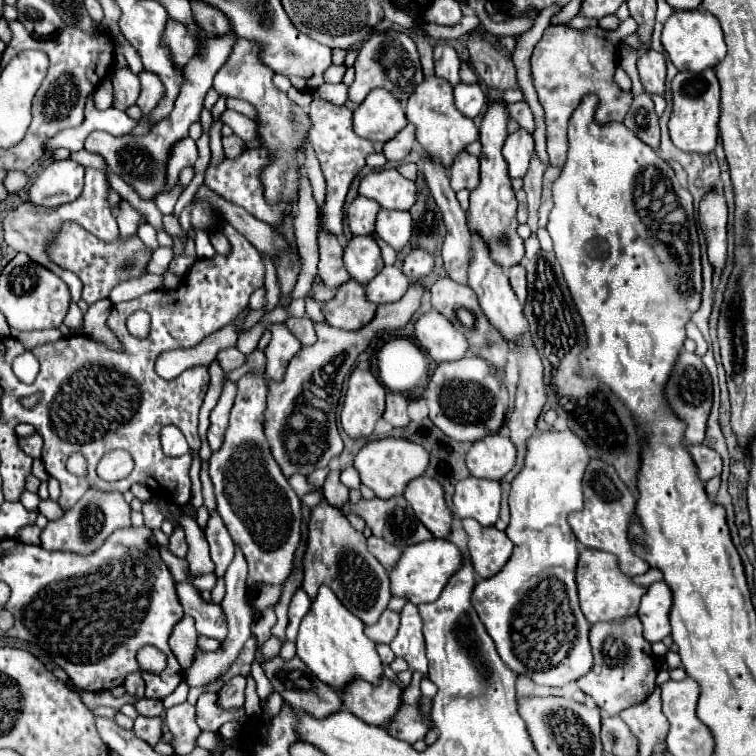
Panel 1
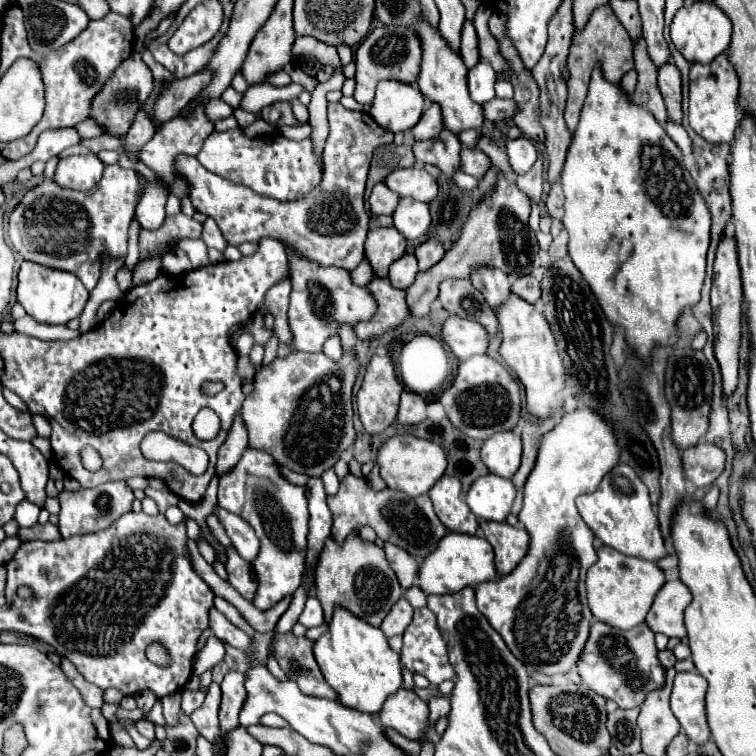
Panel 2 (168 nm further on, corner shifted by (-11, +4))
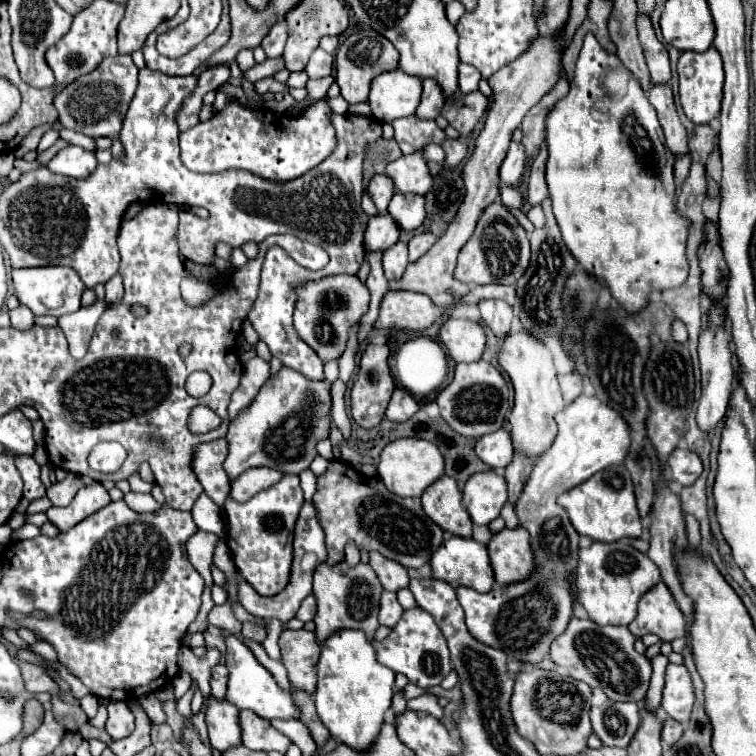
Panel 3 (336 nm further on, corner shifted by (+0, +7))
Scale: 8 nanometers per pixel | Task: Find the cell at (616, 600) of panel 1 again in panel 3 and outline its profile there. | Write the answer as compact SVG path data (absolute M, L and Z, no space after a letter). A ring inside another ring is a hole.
M597 541L587 549L579 549L577 595L579 603L589 613L589 619L597 625L629 625L637 615L637 601L641 595L659 581L659 567L645 553L631 547L629 541Z

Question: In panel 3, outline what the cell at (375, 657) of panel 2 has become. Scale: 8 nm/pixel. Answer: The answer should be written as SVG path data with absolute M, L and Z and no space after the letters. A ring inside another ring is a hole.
M341 629L337 633L333 633L323 645L321 645L321 657L317 663L317 691L315 691L315 705L317 705L317 715L321 719L321 723L329 729L329 733L339 739L341 743L345 743L347 747L355 749L355 751L367 751L383 725L383 715L385 711L391 707L391 699L393 699L393 681L395 681L395 673L387 667L383 667L377 659L375 659L375 647L367 641L365 633L353 631L353 629Z

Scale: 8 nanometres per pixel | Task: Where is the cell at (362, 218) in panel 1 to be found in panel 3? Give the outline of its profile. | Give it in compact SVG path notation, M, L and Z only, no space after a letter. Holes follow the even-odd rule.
M375 175L369 185L367 185L367 191L371 195L371 199L375 201L379 213L387 213L387 205L395 193L395 185L393 181L389 181L387 175Z

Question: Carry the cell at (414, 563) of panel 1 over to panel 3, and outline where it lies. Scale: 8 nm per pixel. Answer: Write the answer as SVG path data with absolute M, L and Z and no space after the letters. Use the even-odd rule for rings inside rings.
M449 535L443 545L433 553L431 557L431 567L433 567L433 579L441 579L453 587L465 585L471 587L479 593L487 593L493 589L495 585L495 577L493 577L493 567L487 555L487 545L477 543L475 539L465 539L465 537L457 537L457 535Z

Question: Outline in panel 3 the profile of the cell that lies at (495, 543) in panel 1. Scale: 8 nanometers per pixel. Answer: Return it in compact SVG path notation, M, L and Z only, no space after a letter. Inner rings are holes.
M525 527L503 529L489 541L489 557L499 585L511 585L529 579L535 571L535 557Z

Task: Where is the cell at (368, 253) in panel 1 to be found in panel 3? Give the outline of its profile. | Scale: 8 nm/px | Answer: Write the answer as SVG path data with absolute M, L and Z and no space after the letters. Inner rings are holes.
M389 213L369 217L365 231L365 249L369 251L389 249L399 241L399 231L401 231L399 225L393 221L393 217L389 217Z

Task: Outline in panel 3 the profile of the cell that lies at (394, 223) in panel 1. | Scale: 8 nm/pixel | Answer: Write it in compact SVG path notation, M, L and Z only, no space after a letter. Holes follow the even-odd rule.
M395 193L389 203L389 213L401 229L417 229L425 219L425 199L415 193Z

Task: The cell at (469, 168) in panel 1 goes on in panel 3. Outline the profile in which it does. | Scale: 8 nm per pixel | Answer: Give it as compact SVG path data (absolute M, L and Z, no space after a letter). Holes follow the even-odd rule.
M447 139L441 147L445 151L447 167L459 167L459 163L467 157L467 143L463 139Z

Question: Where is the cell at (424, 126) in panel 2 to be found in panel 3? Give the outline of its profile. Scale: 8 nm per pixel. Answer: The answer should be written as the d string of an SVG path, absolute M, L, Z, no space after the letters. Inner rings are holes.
M433 79L423 81L423 95L421 103L417 107L417 115L421 119L435 119L441 113L441 107L445 103L445 95L441 93L441 87Z

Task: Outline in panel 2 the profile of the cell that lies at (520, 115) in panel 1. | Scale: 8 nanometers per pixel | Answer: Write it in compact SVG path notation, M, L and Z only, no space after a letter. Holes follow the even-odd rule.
M494 98L488 104L484 104L482 108L484 108L484 118L492 120L492 122L512 118L518 112L514 100L502 100L502 98Z

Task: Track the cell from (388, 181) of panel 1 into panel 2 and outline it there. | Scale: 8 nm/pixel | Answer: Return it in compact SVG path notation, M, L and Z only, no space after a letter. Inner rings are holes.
M420 166L396 168L384 178L384 184L400 198L414 198L420 202L430 202L438 192L436 180Z

